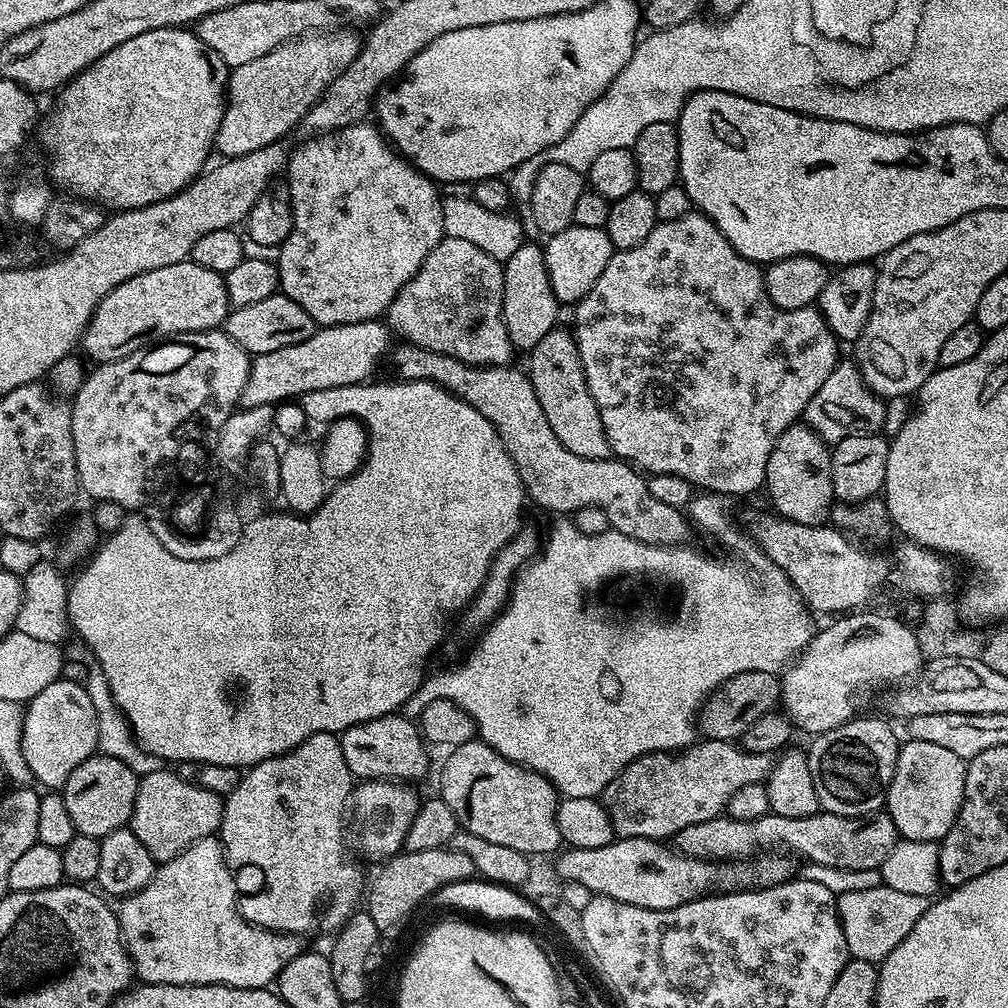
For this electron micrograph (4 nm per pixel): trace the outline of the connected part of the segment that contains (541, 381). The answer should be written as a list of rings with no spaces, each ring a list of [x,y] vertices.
[[[563,326],[552,328],[550,334],[530,350],[529,356],[532,357],[526,371],[532,380],[534,394],[538,394],[538,402],[542,402],[542,414],[546,414],[550,430],[554,430],[554,438],[558,438],[570,454],[578,454],[578,458],[609,459],[613,450],[606,438],[606,426],[602,426],[602,414],[598,414],[598,406],[586,386],[575,335]]]

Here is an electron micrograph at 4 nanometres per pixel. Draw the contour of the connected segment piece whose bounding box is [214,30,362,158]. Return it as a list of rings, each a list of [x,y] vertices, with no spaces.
[[[333,30],[323,34],[305,34],[287,44],[270,50],[270,54],[262,54],[262,58],[254,58],[254,62],[246,62],[246,66],[231,69],[226,85],[226,103],[222,122],[218,126],[216,143],[214,145],[221,157],[241,156],[250,154],[262,146],[283,141],[284,135],[292,127],[299,125],[305,114],[320,101],[320,95],[327,90],[330,82],[354,62],[360,52],[361,37],[355,36],[352,30]]]

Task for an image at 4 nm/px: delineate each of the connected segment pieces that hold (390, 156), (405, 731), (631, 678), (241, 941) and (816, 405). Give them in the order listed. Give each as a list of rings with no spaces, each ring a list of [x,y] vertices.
[[[361,122],[352,124],[348,128],[340,128],[336,132],[329,132],[327,134],[317,135],[315,138],[308,138],[308,141],[301,146],[297,152],[293,151],[288,157],[288,167],[286,169],[286,183],[288,186],[288,193],[292,199],[292,213],[294,214],[294,222],[290,234],[284,240],[283,244],[278,249],[278,267],[280,269],[280,292],[283,295],[290,297],[294,302],[298,302],[298,306],[302,306],[302,310],[306,310],[306,314],[310,314],[310,318],[314,318],[314,322],[318,326],[329,328],[335,324],[353,324],[354,322],[366,322],[367,320],[374,320],[383,317],[387,313],[388,307],[394,302],[394,298],[400,293],[402,288],[406,286],[406,282],[410,282],[410,278],[414,278],[414,274],[422,266],[422,262],[426,258],[426,254],[430,254],[430,250],[434,250],[434,246],[438,246],[438,242],[443,240],[445,232],[443,228],[443,204],[442,193],[440,194],[437,181],[425,176],[423,172],[419,172],[413,164],[409,164],[391,144],[388,143],[383,132],[375,123],[368,124],[369,122]]]
[[[404,714],[379,716],[373,720],[367,720],[361,724],[355,724],[339,733],[342,754],[346,757],[346,766],[350,766],[350,774],[357,781],[366,780],[400,780],[412,778],[408,776],[424,776],[428,772],[428,752],[426,741],[420,734],[420,729],[404,717]]]
[[[700,494],[693,499],[690,505],[690,520],[693,525],[696,524],[704,532],[709,532],[712,536],[717,536],[722,543],[728,548],[733,548],[746,563],[749,568],[735,568],[732,564],[727,564],[724,560],[719,560],[716,556],[707,556],[704,552],[695,552],[694,549],[688,548],[689,546],[665,546],[663,544],[647,544],[646,542],[638,542],[634,538],[626,538],[626,534],[621,532],[613,532],[611,530],[603,532],[602,534],[582,534],[582,530],[578,530],[573,526],[571,519],[560,518],[556,525],[548,532],[548,540],[543,541],[542,551],[533,556],[519,572],[516,573],[516,579],[512,581],[512,590],[508,594],[508,603],[505,604],[499,616],[479,633],[480,641],[473,646],[468,652],[468,657],[465,658],[461,664],[456,664],[453,668],[448,668],[445,672],[440,672],[436,677],[425,679],[421,684],[419,695],[425,701],[430,700],[449,700],[454,702],[462,709],[468,717],[474,721],[475,731],[478,733],[479,739],[483,740],[485,744],[489,744],[491,748],[498,754],[502,754],[507,760],[512,760],[515,764],[521,764],[524,768],[528,768],[532,772],[542,774],[548,781],[550,781],[557,790],[561,797],[569,796],[570,798],[596,798],[603,793],[604,788],[609,784],[614,777],[623,770],[623,768],[630,762],[634,762],[640,756],[645,756],[651,752],[678,752],[695,743],[698,740],[698,713],[701,704],[706,699],[706,694],[713,692],[720,685],[725,684],[730,678],[734,678],[743,672],[750,670],[762,670],[763,672],[771,672],[773,674],[779,673],[793,658],[800,655],[801,650],[811,642],[814,635],[814,627],[812,628],[813,617],[810,615],[810,609],[804,603],[804,599],[797,592],[796,587],[788,580],[788,576],[778,566],[774,566],[774,562],[770,562],[770,558],[766,558],[766,554],[761,552],[747,535],[736,533],[736,528],[732,525],[732,516],[728,513],[729,501],[719,494]]]
[[[216,836],[194,842],[173,860],[157,867],[152,880],[132,896],[123,897],[118,904],[120,933],[137,981],[145,984],[225,984],[235,988],[266,988],[275,985],[286,962],[294,962],[306,951],[301,937],[286,932],[260,928],[240,913],[238,891],[232,881],[233,869],[224,859],[224,848]]]
[[[841,358],[834,370],[830,370],[826,382],[822,382],[818,394],[810,398],[803,419],[824,439],[825,444],[835,446],[842,438],[879,433],[886,422],[886,403],[866,386],[855,359]]]

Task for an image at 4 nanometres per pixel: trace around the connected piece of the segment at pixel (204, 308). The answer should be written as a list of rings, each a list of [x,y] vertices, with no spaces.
[[[191,258],[174,262],[174,266],[150,270],[122,282],[122,286],[114,286],[98,302],[82,337],[83,355],[96,364],[108,364],[166,336],[219,329],[229,311],[221,273],[206,270],[206,266],[198,266]]]

